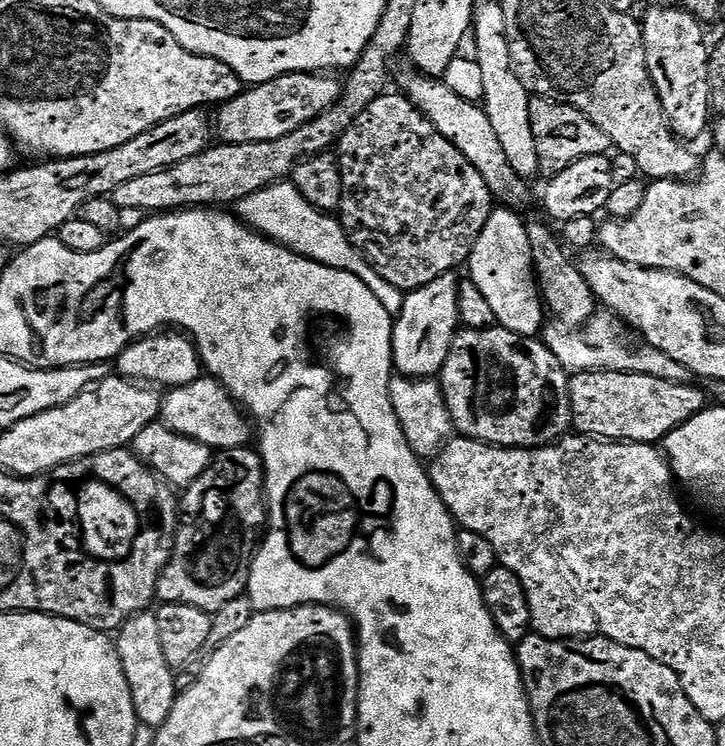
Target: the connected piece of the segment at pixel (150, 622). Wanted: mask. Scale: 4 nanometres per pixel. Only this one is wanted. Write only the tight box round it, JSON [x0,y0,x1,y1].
[115,611,178,730]

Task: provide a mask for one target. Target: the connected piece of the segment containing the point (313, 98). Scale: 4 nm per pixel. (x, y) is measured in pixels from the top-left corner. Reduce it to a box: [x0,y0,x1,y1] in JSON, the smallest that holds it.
[214,72,341,144]

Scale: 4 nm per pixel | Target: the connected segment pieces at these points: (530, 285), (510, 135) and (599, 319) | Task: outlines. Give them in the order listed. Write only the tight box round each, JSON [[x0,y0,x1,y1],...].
[[467,206,546,338],[474,2,541,178],[542,310,685,382]]

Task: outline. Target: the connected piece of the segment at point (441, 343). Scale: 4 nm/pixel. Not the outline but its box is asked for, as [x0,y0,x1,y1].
[392,272,460,380]

